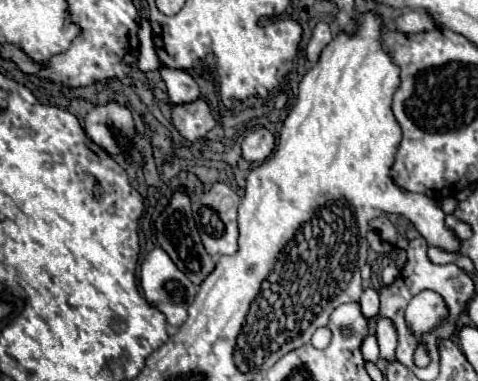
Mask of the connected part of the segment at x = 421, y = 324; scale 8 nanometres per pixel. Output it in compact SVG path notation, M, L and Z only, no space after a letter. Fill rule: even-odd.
M420 291L408 303L404 319L414 335L424 335L448 319L448 307L436 291Z

